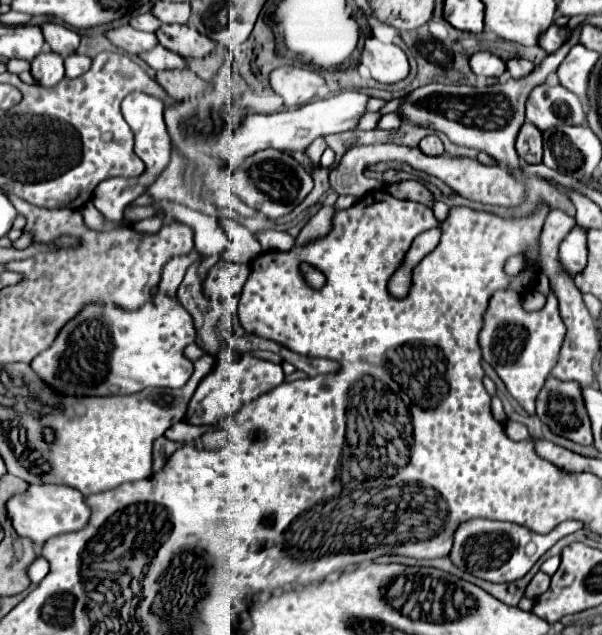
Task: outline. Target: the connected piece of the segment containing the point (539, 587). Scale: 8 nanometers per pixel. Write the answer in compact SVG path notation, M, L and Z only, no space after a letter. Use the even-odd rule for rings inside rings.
M538 572L534 578L532 578L532 582L528 584L528 588L526 588L526 598L538 598L540 594L544 594L546 590L548 590L548 586L550 586L550 576L548 574L544 574L544 572Z

